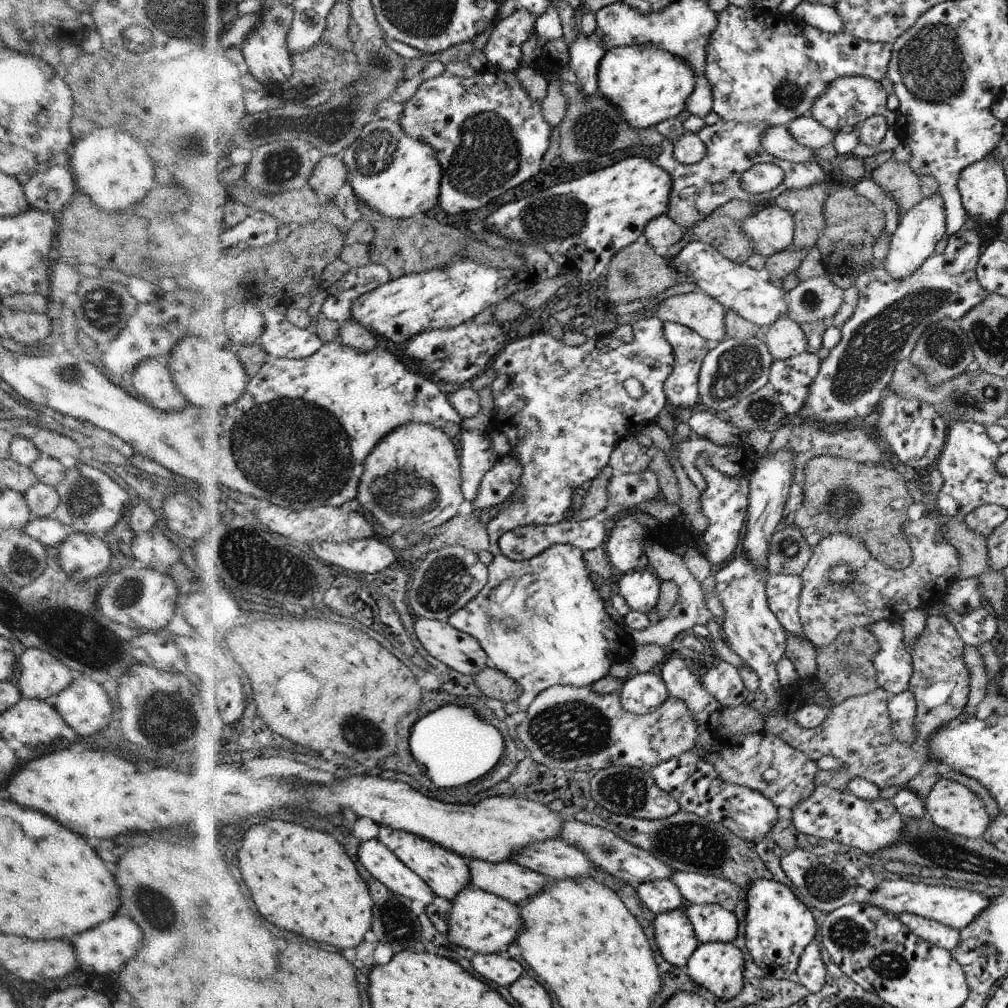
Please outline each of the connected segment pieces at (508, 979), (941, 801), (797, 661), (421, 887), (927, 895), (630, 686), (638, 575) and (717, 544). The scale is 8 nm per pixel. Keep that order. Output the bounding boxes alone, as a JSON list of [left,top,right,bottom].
[[470,953,522,986],[925,783,990,839],[786,631,818,680],[359,838,437,906],[864,880,992,930],[619,671,671,715],[618,569,660,614],[696,454,750,565]]

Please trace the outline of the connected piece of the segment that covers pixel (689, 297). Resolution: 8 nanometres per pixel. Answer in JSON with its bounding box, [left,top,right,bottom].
[655,290,727,341]

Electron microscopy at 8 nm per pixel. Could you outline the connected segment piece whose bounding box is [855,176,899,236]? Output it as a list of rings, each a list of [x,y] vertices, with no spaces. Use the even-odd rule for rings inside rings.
[[[865,176],[855,186],[855,190],[858,194],[868,198],[870,202],[874,202],[882,212],[884,212],[884,218],[886,218],[885,231],[888,236],[894,236],[894,230],[896,230],[898,222],[898,204],[870,178]]]

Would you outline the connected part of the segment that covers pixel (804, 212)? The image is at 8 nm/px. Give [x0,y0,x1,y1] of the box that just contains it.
[774,183,830,250]

